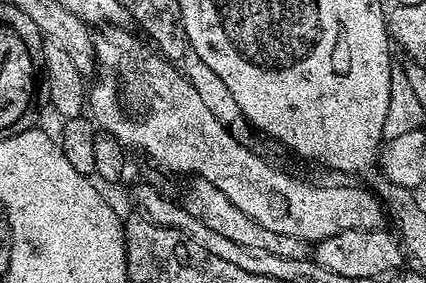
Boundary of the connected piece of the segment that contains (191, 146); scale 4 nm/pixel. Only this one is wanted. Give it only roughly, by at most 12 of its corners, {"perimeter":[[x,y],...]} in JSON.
{"perimeter":[[92,32],[87,107],[271,233],[371,231],[367,188],[272,167],[140,34]]}

